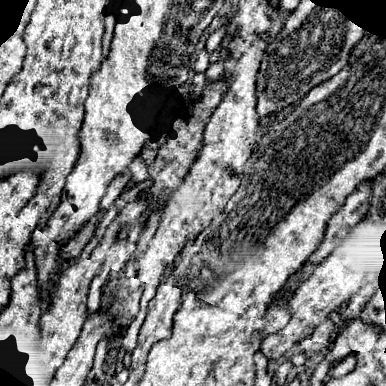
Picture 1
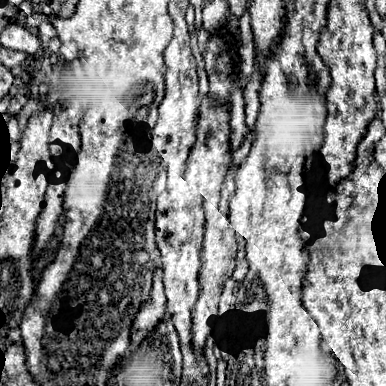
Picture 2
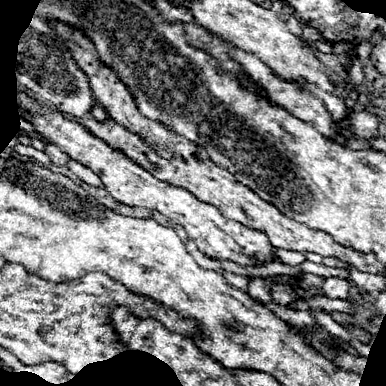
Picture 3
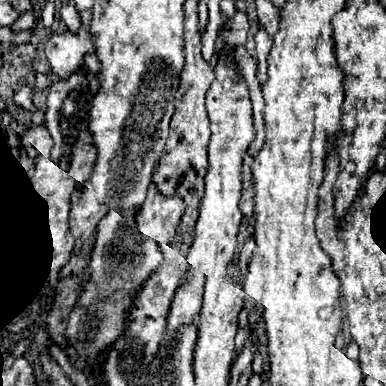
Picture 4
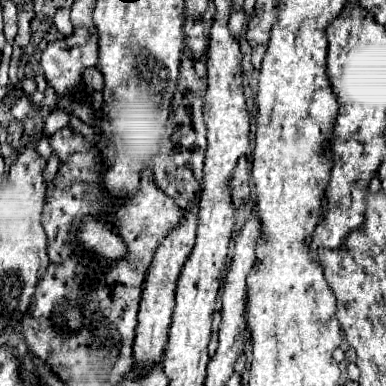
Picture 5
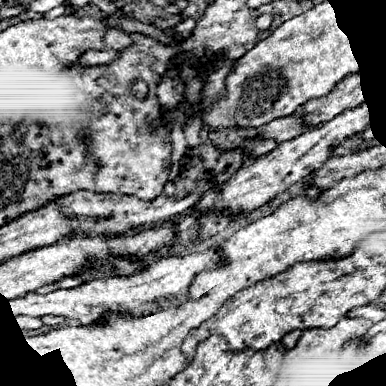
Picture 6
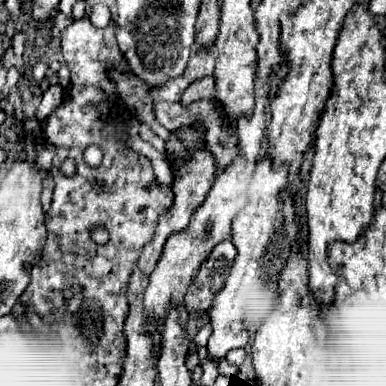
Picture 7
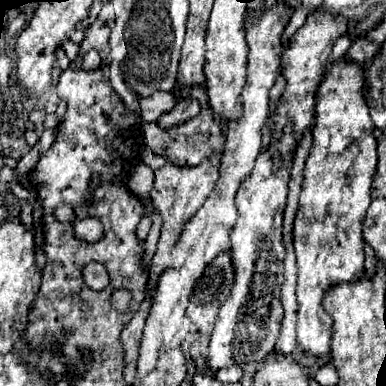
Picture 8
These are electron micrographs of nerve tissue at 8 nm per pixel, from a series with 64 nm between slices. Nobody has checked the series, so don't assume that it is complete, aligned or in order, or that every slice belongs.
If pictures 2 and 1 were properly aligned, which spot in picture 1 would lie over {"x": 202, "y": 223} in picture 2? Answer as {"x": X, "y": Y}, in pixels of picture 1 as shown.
{"x": 195, "y": 169}

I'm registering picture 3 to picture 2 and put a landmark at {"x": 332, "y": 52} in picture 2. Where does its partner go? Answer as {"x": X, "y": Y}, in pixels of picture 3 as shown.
{"x": 249, "y": 383}

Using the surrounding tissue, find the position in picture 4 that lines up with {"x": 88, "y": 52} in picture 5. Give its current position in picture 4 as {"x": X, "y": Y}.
{"x": 92, "y": 42}

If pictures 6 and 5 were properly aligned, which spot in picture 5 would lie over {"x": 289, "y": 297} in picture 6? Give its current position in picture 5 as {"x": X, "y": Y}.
{"x": 337, "y": 174}

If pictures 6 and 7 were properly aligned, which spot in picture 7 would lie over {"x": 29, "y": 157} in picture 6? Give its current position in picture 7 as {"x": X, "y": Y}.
{"x": 90, "y": 291}

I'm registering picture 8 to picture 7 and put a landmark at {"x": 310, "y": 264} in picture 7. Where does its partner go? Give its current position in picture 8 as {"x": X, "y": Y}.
{"x": 299, "y": 303}

